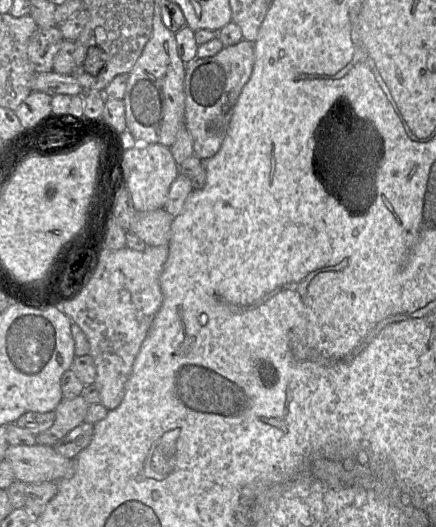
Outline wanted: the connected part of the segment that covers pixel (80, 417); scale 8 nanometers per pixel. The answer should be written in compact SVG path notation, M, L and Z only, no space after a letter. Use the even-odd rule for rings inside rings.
M81 395L72 399L63 398L55 408L55 421L52 426L36 435L37 444L54 446L85 421L89 406Z

